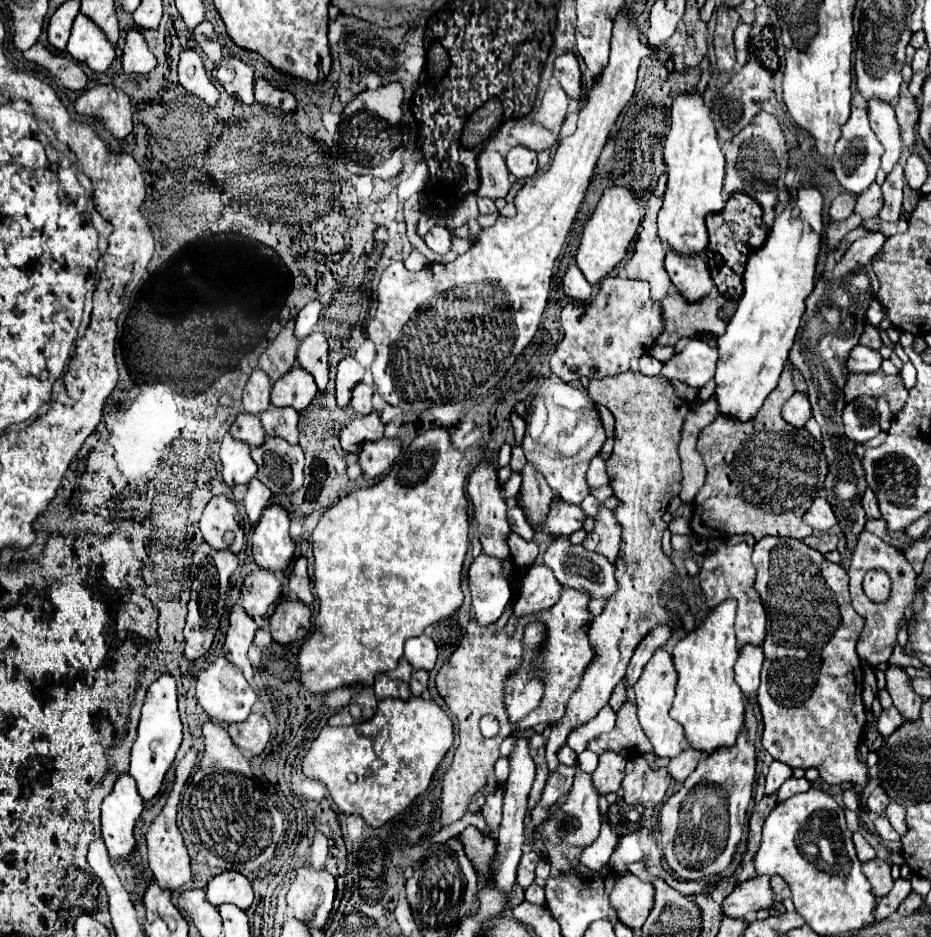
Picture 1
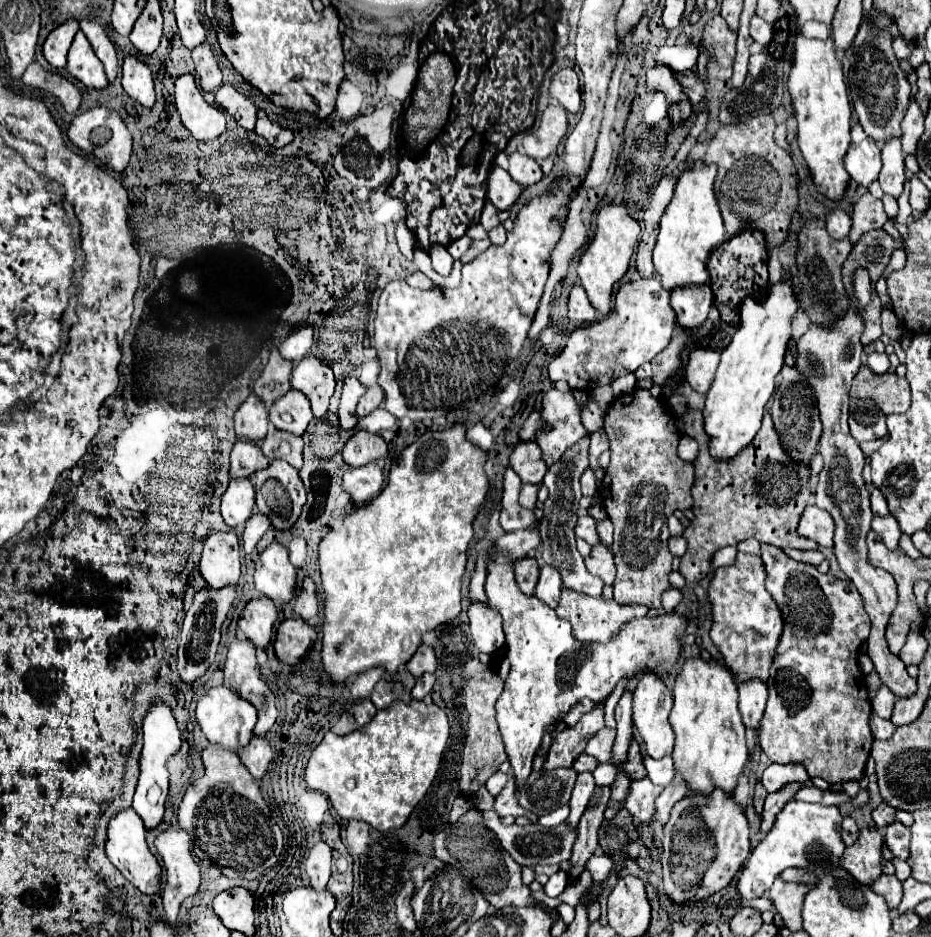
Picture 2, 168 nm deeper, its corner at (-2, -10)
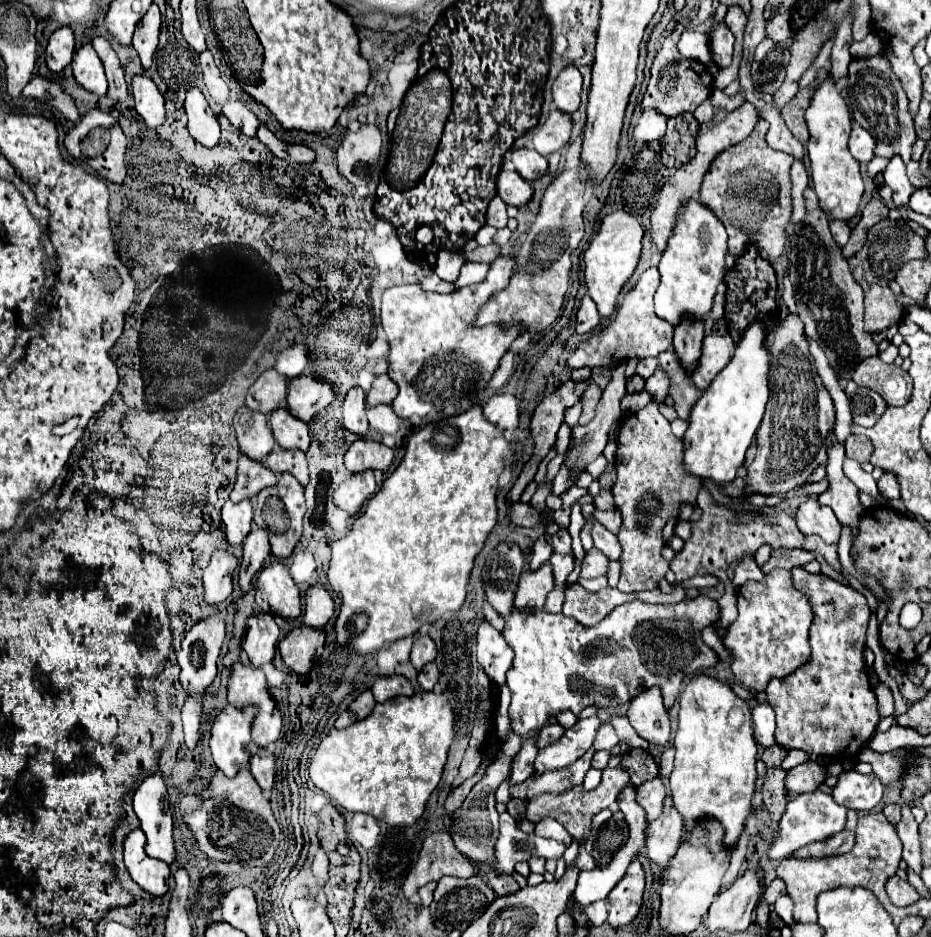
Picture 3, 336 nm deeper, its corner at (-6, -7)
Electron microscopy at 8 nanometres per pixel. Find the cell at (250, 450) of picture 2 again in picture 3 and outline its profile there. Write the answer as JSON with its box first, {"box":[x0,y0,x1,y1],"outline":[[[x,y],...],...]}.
{"box":[230,455,278,503],"outline":[[[240,455],[238,477],[236,477],[236,485],[230,493],[230,501],[240,503],[244,499],[252,499],[262,489],[272,487],[276,481],[278,481],[276,475],[268,467],[264,467],[262,463],[254,463],[252,459],[246,459],[244,455]]]}

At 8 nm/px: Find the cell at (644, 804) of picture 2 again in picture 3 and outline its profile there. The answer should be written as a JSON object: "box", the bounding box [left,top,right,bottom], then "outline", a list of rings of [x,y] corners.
{"box":[636,777,666,823],"outline":[[[658,777],[652,779],[652,781],[642,783],[636,789],[636,801],[644,809],[648,823],[654,821],[654,819],[658,819],[662,815],[664,797],[666,797],[666,789],[664,789],[664,785],[662,785],[662,781]]]}

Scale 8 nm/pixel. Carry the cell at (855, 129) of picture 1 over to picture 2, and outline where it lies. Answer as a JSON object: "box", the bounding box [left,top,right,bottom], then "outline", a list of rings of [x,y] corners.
{"box":[844,122,882,188],"outline":[[[852,122],[852,142],[844,156],[844,168],[850,178],[858,184],[868,188],[882,170],[880,162],[880,146],[862,130],[860,122]]]}

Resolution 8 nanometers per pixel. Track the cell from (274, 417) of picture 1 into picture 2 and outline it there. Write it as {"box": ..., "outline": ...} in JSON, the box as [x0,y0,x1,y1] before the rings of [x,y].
{"box":[262,428,302,468],"outline":[[[270,428],[266,438],[262,440],[262,452],[270,460],[282,458],[282,460],[290,462],[294,468],[302,466],[302,438],[286,432],[286,430]]]}

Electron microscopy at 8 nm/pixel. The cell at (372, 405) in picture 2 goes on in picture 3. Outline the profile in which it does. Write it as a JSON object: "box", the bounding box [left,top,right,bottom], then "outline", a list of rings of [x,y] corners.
{"box":[366,375,398,407],"outline":[[[378,375],[372,383],[372,389],[366,395],[366,405],[374,407],[380,403],[392,403],[394,397],[398,395],[398,385],[388,375]]]}

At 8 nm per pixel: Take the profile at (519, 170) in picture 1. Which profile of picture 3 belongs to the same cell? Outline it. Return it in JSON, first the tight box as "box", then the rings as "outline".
{"box":[512,147,548,181],"outline":[[[522,147],[522,149],[514,149],[512,151],[512,163],[516,167],[516,171],[526,179],[526,181],[534,181],[540,179],[546,169],[548,169],[548,161],[534,149],[530,147]]]}

